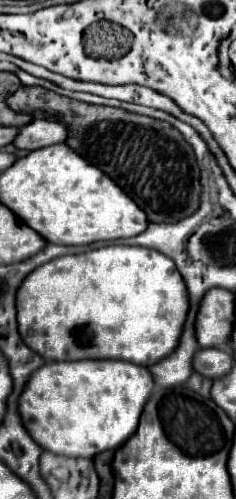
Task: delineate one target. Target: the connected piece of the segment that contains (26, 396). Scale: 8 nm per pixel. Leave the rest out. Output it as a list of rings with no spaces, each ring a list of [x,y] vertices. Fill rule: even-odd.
[[[53,361],[45,363],[19,397],[19,413],[29,435],[41,449],[67,457],[95,457],[109,449],[119,449],[137,429],[143,407],[153,393],[155,381],[147,367],[123,361]]]

